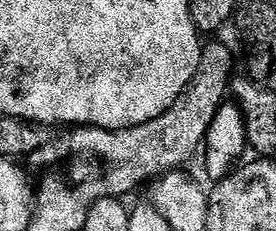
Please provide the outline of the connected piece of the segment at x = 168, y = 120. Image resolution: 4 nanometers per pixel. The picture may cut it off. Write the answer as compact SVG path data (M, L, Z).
M210 42L210 46L209 43L202 45L201 63L191 84L181 93L179 100L175 100L175 104L171 104L171 108L163 112L163 116L155 116L155 120L147 120L147 124L139 124L126 130L104 130L98 126L66 129L62 138L61 135L54 137L52 142L34 152L32 165L45 166L48 162L57 162L60 158L67 157L68 154L94 154L97 158L106 158L109 161L109 171L98 178L90 177L85 180L85 190L81 190L81 194L73 194L73 202L77 202L77 198L85 198L85 202L93 205L96 204L93 194L101 194L105 186L113 186L113 190L126 190L132 195L145 181L148 183L162 174L172 174L185 168L196 154L198 157L207 128L211 128L215 112L219 112L226 101L231 90L231 79L234 77L235 56L222 42Z

